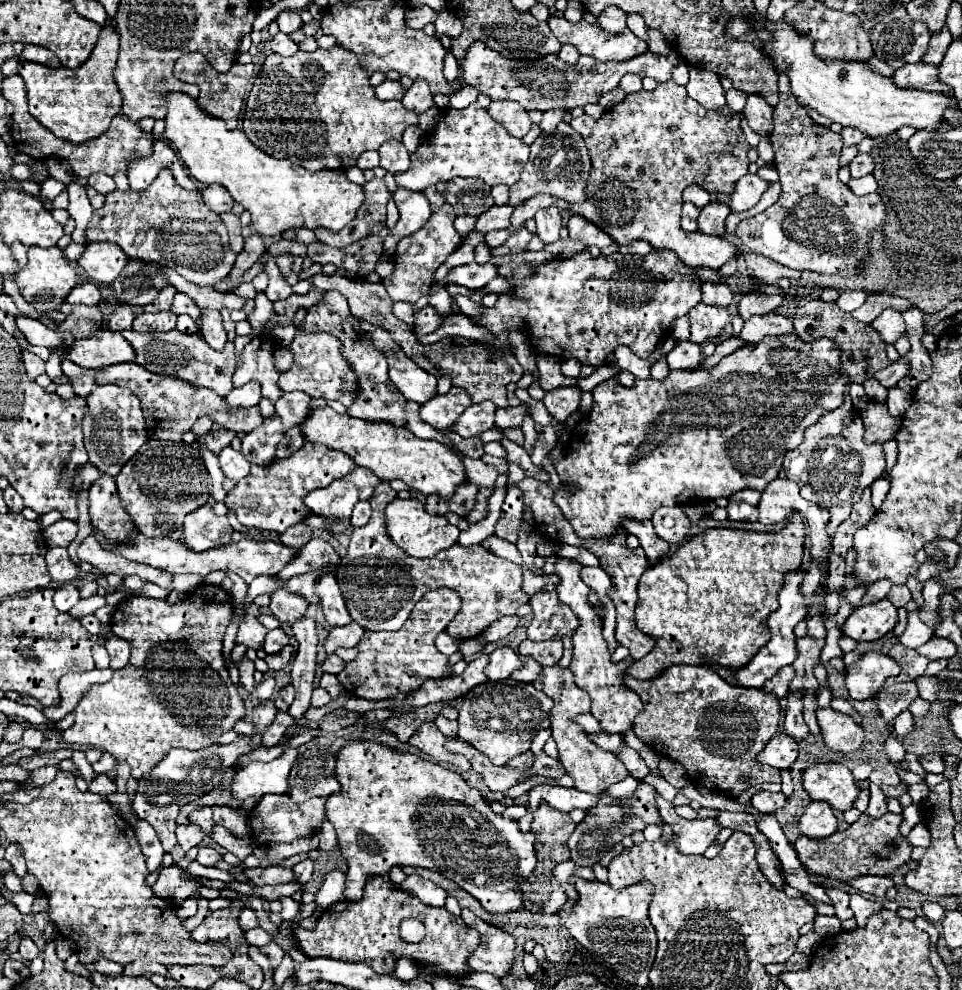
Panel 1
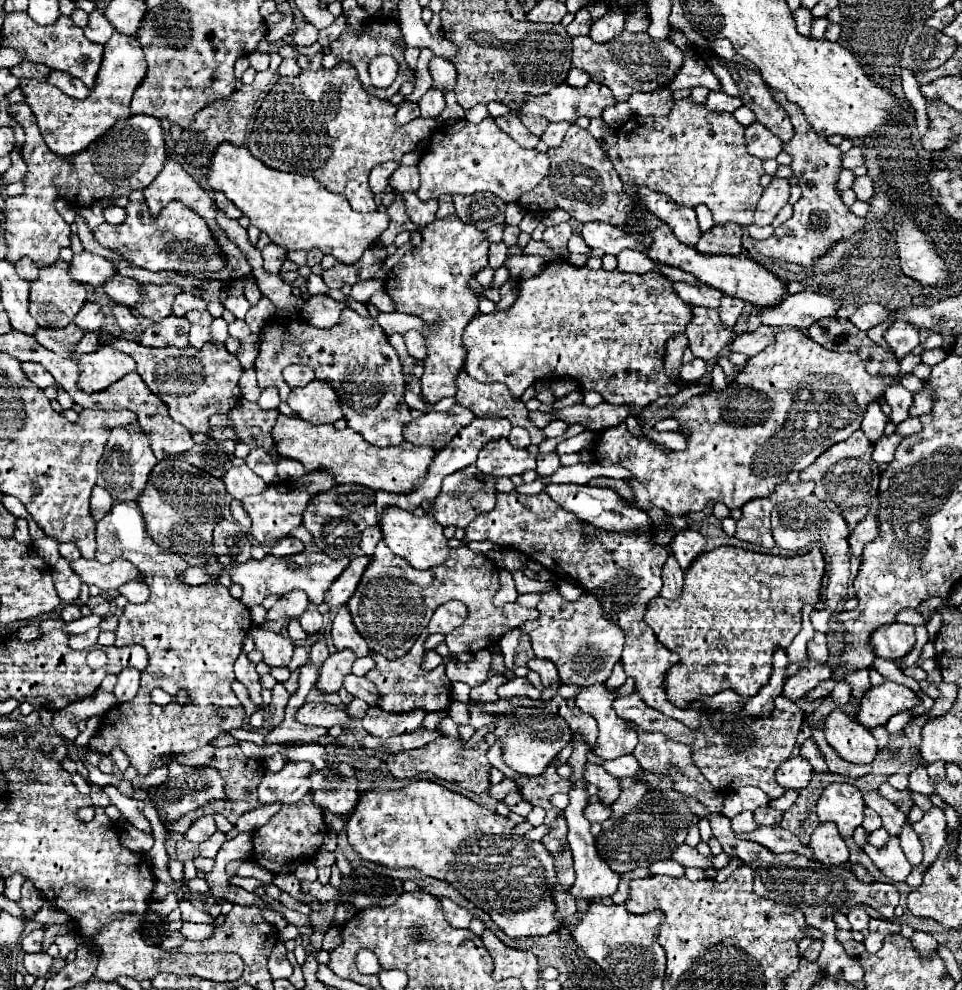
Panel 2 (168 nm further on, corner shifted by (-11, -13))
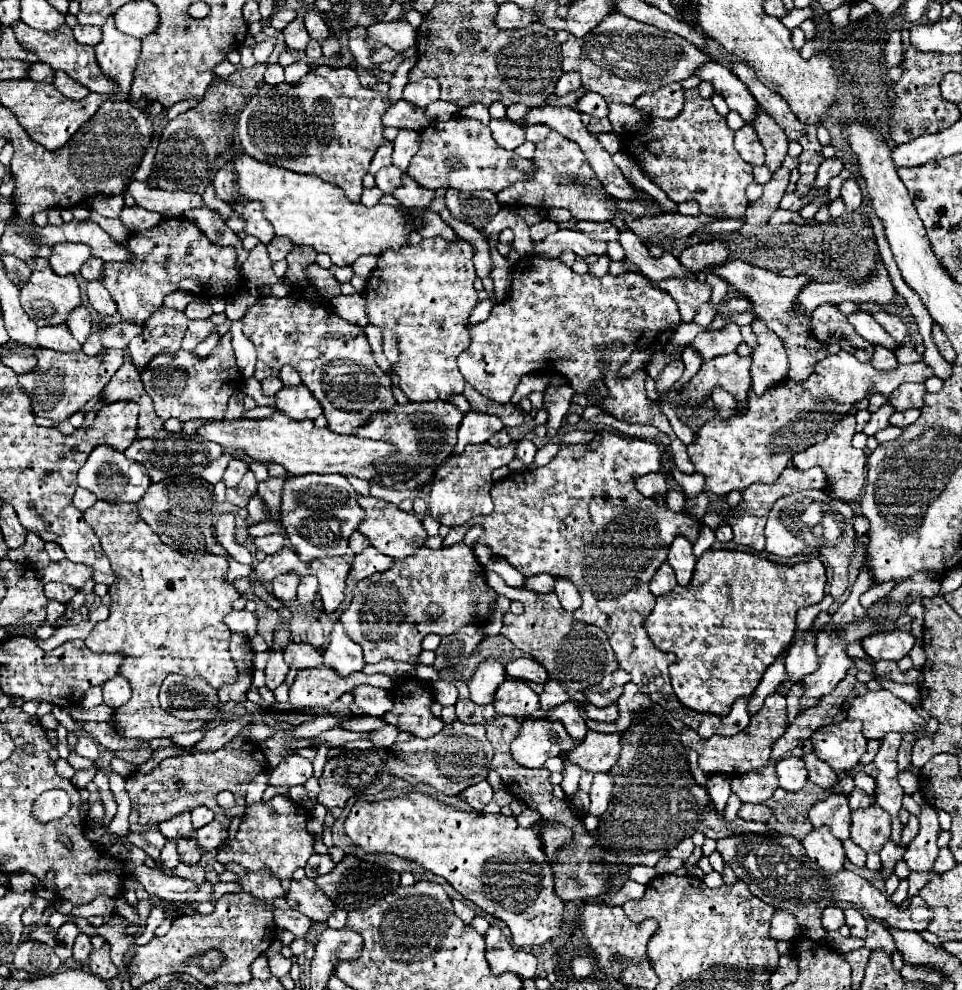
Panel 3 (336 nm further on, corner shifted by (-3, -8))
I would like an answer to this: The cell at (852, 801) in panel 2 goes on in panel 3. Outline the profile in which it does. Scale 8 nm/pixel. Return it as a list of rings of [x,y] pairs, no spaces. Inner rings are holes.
[[[829,794],[825,800],[815,802],[809,810],[809,820],[815,828],[829,826],[839,840],[847,840],[851,826],[851,810],[847,804],[847,796]]]

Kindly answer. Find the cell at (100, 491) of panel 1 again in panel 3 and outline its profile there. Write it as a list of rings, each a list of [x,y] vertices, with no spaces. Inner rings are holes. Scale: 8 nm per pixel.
[[[97,500],[95,506],[91,506],[85,514],[87,524],[95,530],[101,548],[105,556],[111,562],[111,568],[115,570],[117,578],[121,582],[115,582],[109,588],[109,596],[113,604],[109,606],[109,618],[105,622],[99,622],[91,636],[85,640],[89,650],[97,653],[125,652],[129,660],[125,666],[121,666],[119,674],[125,676],[133,688],[131,700],[117,708],[113,712],[113,728],[123,738],[137,738],[143,742],[149,742],[153,738],[173,738],[173,734],[179,732],[191,732],[199,728],[213,728],[215,720],[179,720],[171,716],[169,712],[161,710],[157,694],[161,682],[169,674],[183,674],[189,678],[203,678],[207,680],[215,690],[223,688],[225,684],[233,684],[237,680],[237,668],[233,666],[233,660],[229,658],[229,638],[231,630],[223,622],[227,612],[233,610],[233,602],[239,598],[239,594],[225,582],[227,574],[227,558],[205,554],[201,558],[189,558],[181,552],[173,550],[171,546],[163,544],[161,538],[139,518],[135,504],[109,504],[103,500]]]

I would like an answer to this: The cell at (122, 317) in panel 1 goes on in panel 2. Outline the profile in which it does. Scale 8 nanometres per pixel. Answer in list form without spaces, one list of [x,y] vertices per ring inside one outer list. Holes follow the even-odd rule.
[[[109,303],[111,309],[113,309],[113,317],[117,319],[117,325],[123,329],[123,331],[133,331],[137,325],[139,325],[139,319],[129,311],[129,307],[121,307],[119,303]]]

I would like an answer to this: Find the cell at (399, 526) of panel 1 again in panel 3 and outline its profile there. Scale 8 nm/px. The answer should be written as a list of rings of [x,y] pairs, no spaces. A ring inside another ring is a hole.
[[[361,496],[357,502],[361,502],[361,508],[365,510],[365,522],[361,522],[361,526],[357,528],[363,536],[367,536],[371,540],[371,544],[391,556],[391,558],[397,558],[397,560],[405,560],[409,556],[413,556],[419,548],[425,546],[425,540],[427,540],[427,532],[423,528],[423,522],[411,514],[411,512],[403,512],[399,510],[395,504],[391,502],[385,502],[385,500],[379,500],[379,498],[373,498],[373,496]]]

